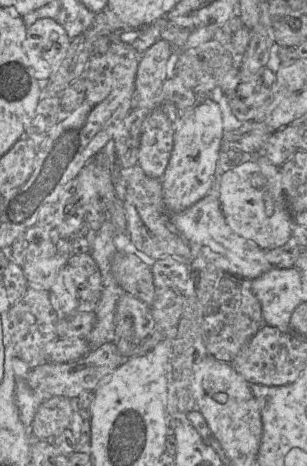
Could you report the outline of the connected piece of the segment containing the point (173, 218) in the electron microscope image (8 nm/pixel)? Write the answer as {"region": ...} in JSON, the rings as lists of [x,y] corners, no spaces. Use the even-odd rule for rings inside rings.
{"region":[[[214,177],[210,191],[198,202],[179,213],[166,214],[174,230],[188,242],[194,258],[203,255],[223,271],[253,280],[273,266],[268,261],[265,250],[235,233],[227,224],[220,206],[220,178]]]}

